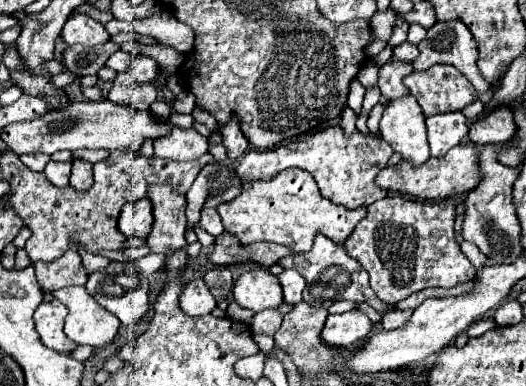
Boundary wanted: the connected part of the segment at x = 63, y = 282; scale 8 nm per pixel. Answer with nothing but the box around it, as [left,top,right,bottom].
[33,248,88,290]

